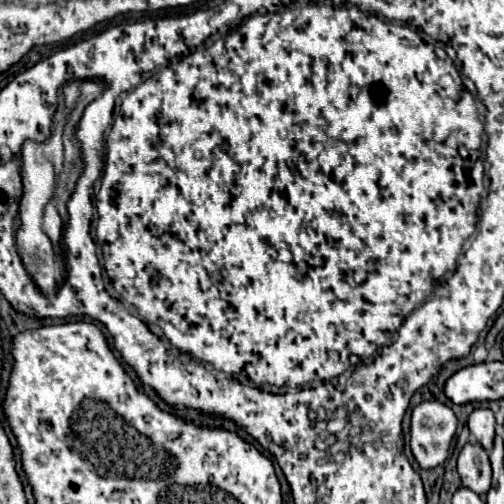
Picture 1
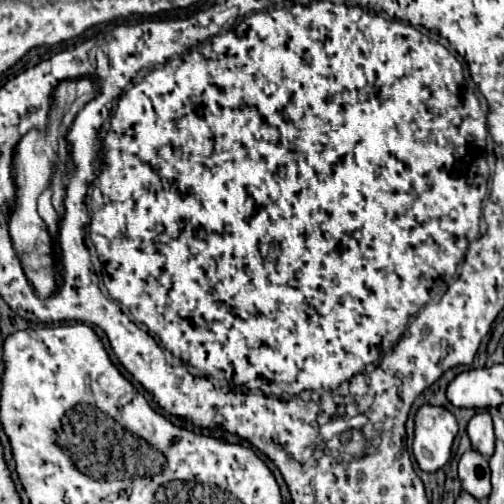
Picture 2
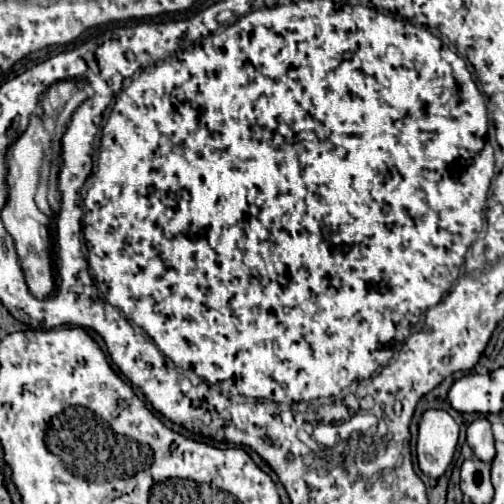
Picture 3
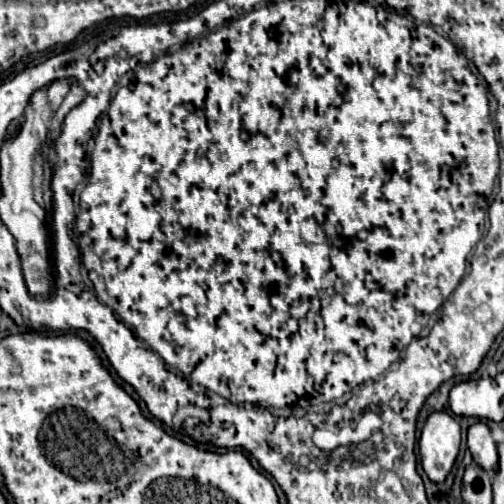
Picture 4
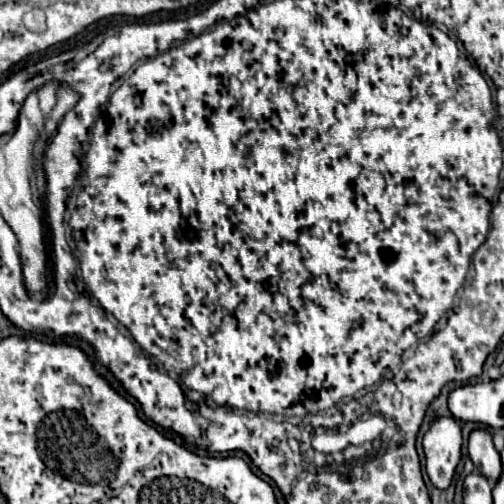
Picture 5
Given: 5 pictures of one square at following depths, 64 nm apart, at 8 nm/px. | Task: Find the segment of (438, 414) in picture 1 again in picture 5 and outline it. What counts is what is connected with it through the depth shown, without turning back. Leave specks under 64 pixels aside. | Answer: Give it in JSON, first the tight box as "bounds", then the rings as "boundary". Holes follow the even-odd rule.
{"bounds":[422,418,462,490],"boundary":[[[438,418],[424,434],[422,446],[430,482],[436,488],[446,490],[462,458],[462,432],[458,422],[454,418]]]}

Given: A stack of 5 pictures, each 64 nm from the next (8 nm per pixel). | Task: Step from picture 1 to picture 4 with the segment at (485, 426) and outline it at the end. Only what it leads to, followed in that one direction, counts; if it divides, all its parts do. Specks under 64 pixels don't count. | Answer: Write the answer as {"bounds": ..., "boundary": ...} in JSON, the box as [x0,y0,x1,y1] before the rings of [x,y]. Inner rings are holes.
{"bounds":[468,422,498,470],"boundary":[[[482,422],[470,426],[468,430],[468,450],[472,452],[474,462],[484,470],[498,470],[498,452],[492,440],[490,428]]]}

